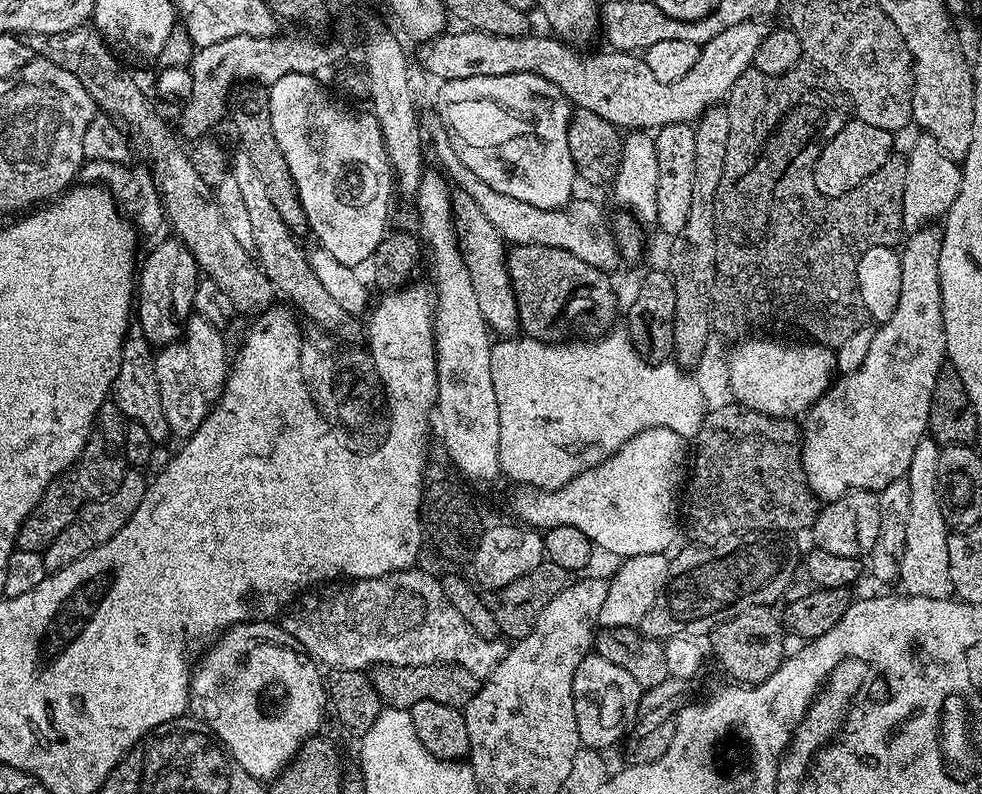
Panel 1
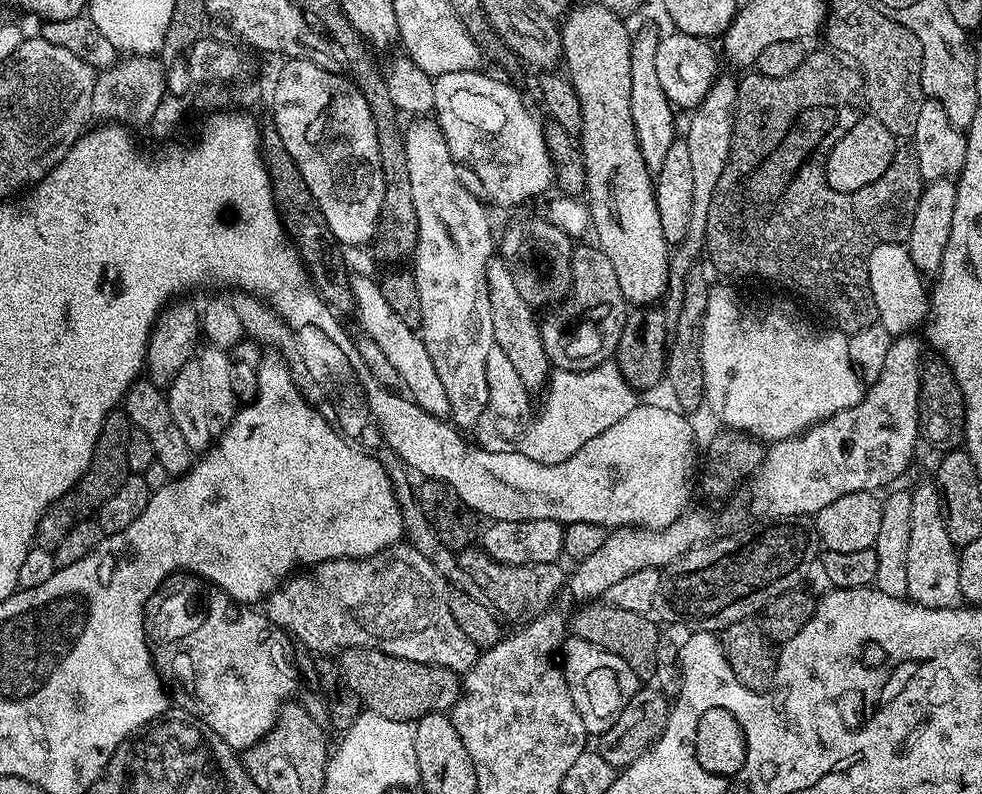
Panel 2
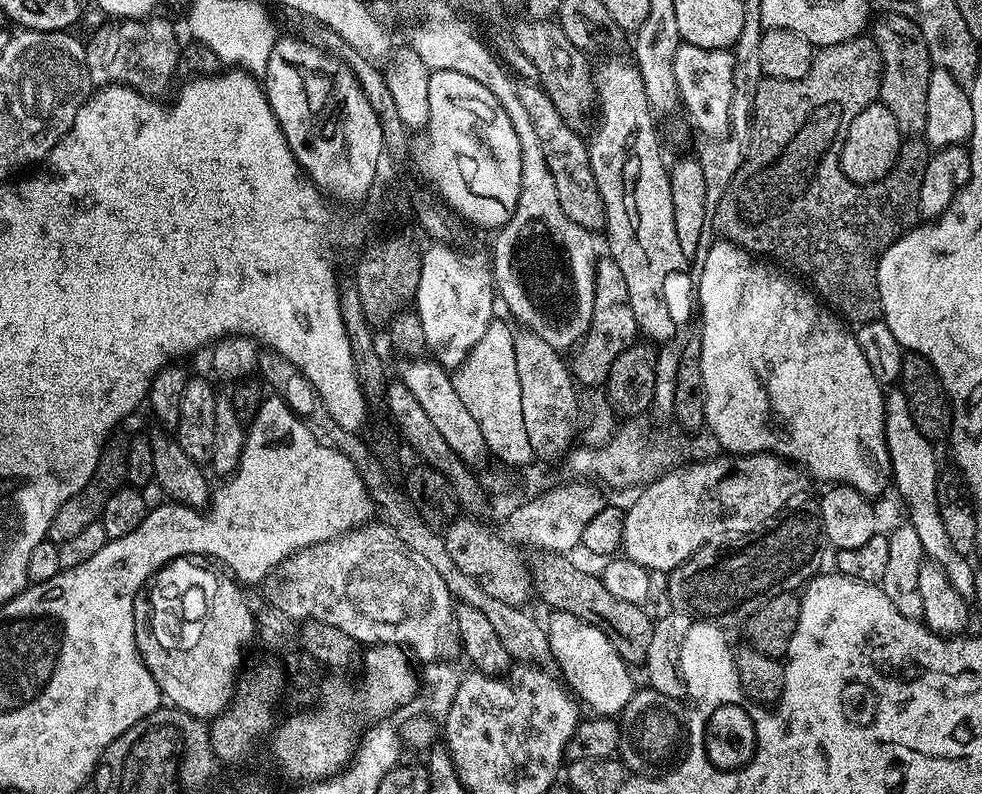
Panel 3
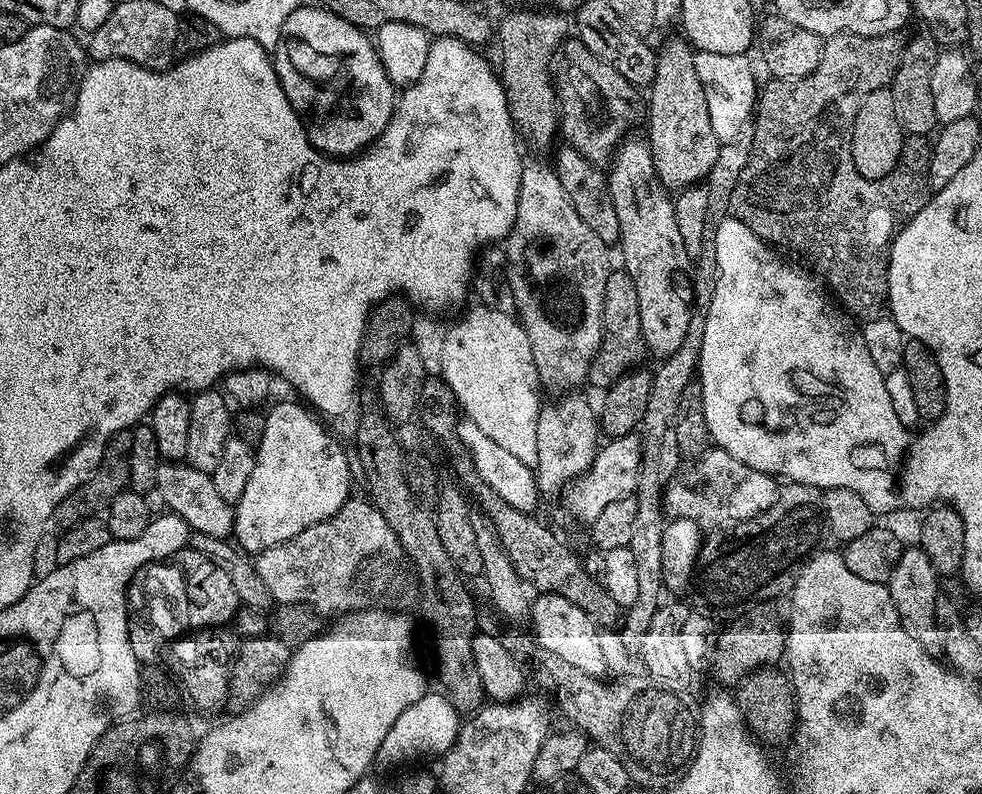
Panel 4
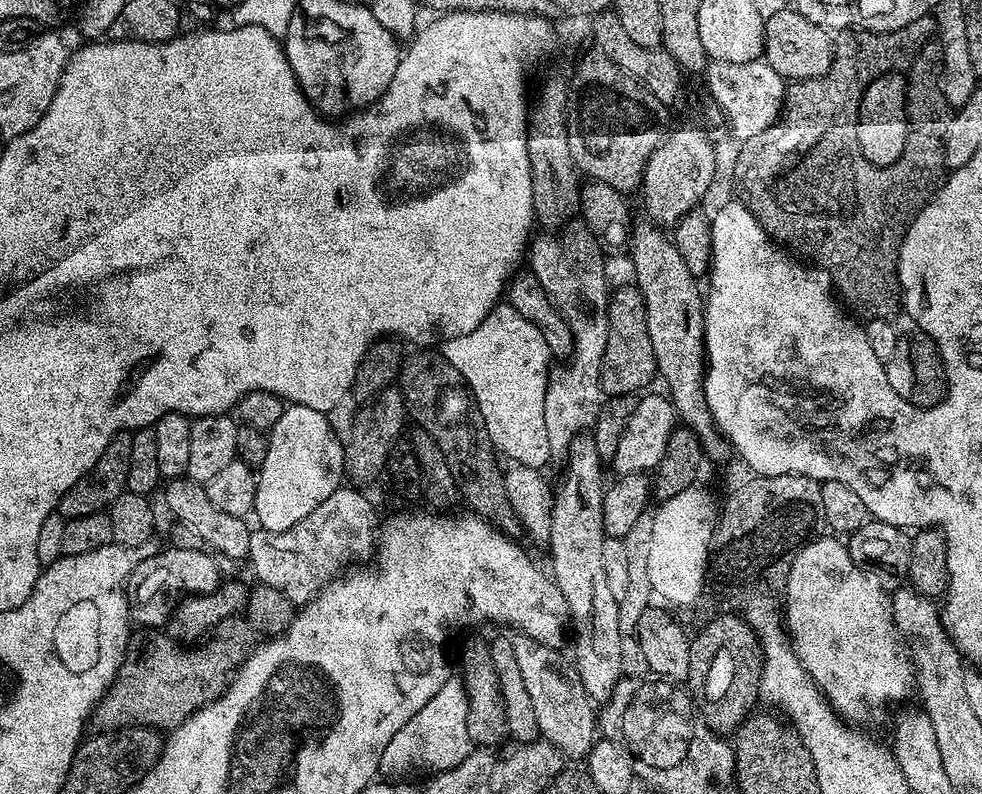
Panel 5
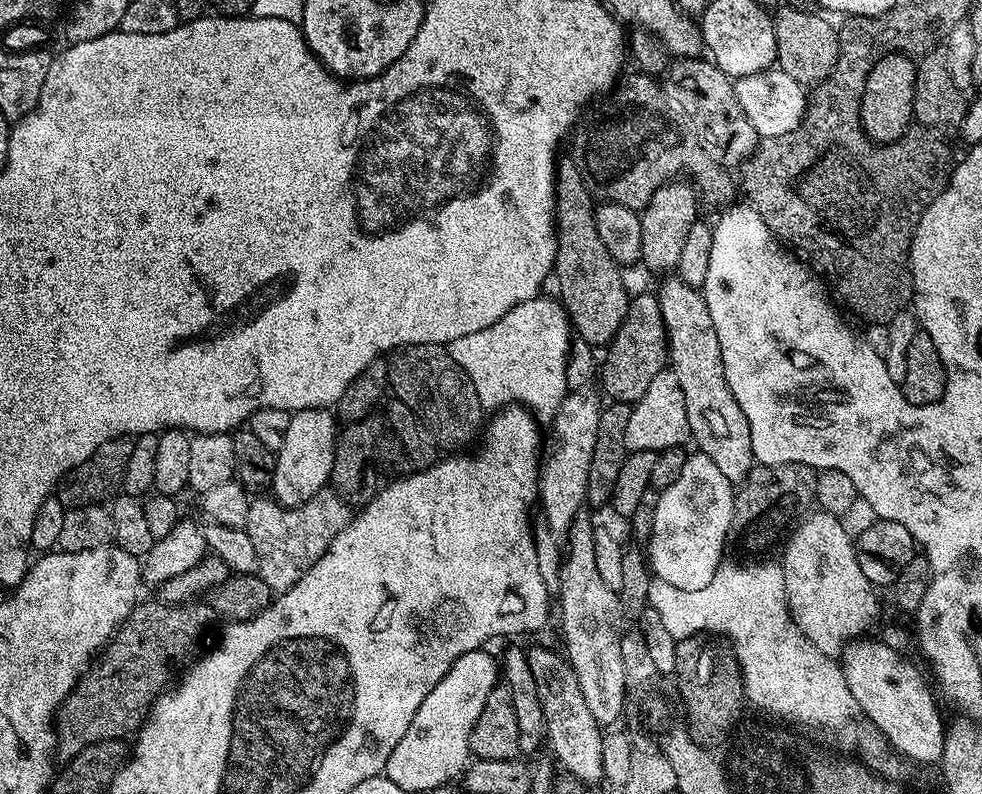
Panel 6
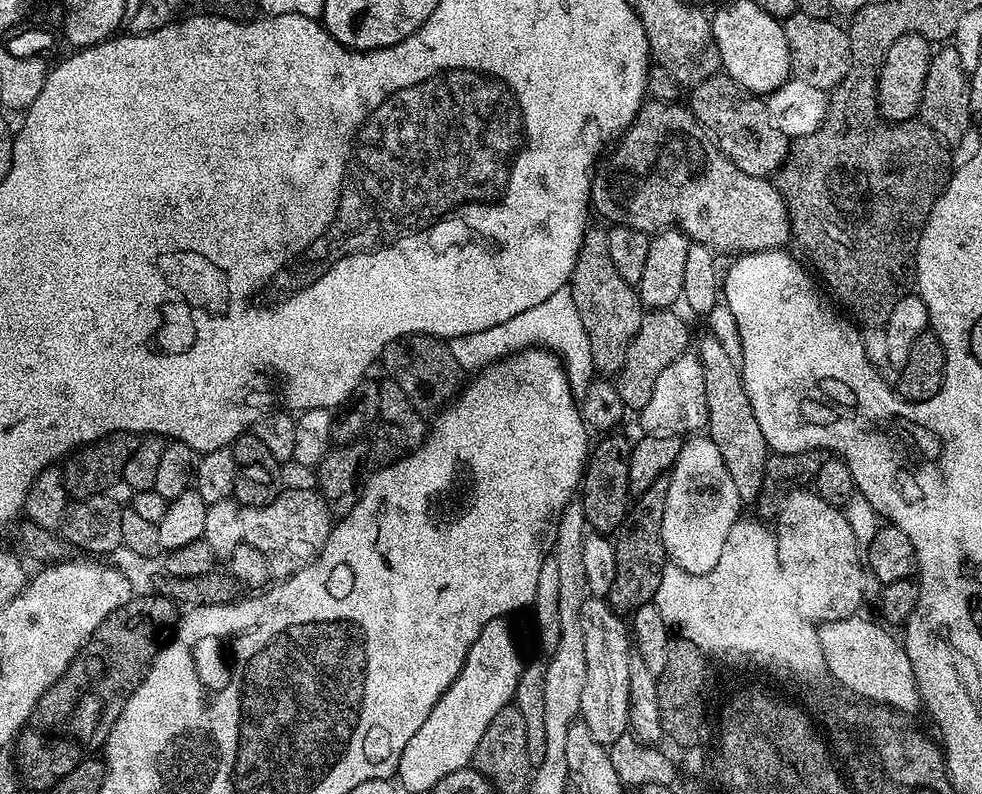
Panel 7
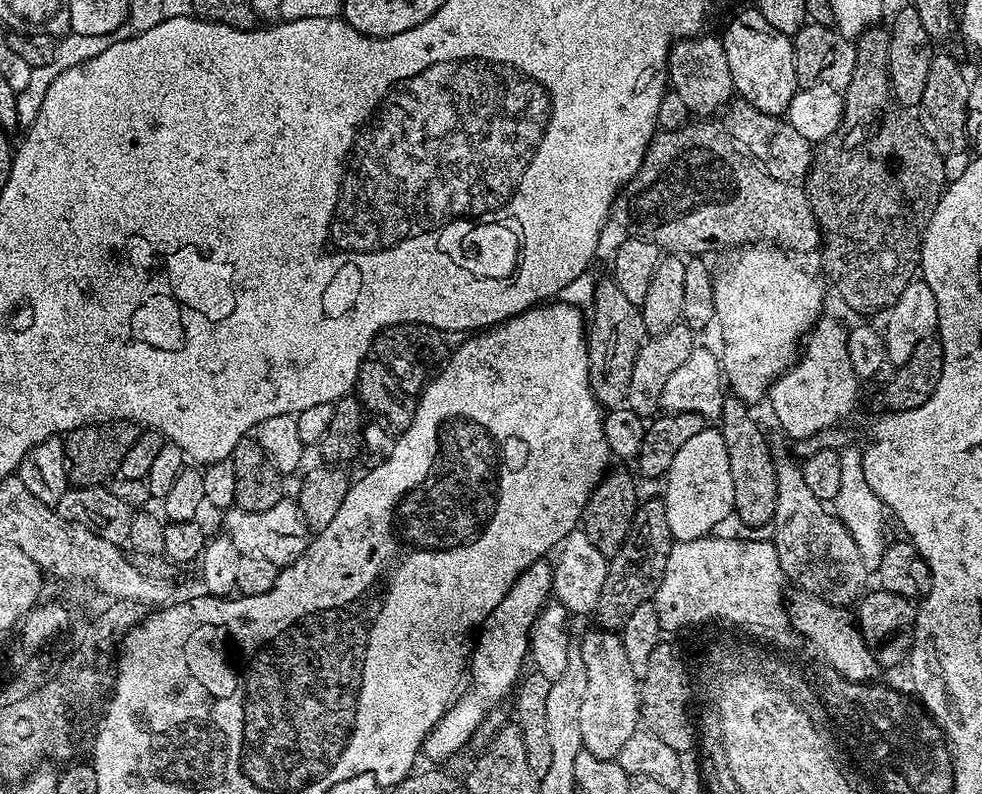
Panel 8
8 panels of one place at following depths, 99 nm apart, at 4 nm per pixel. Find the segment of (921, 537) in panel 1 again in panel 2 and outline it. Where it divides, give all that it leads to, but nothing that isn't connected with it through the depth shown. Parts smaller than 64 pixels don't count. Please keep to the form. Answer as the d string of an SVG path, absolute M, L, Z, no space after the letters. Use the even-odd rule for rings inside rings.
M931 479L924 480L916 489L911 489L910 544L906 555L907 599L913 604L921 604L934 610L950 610L965 603L962 586L958 582L960 553L958 545L950 542L946 534L944 505L940 503L940 492Z

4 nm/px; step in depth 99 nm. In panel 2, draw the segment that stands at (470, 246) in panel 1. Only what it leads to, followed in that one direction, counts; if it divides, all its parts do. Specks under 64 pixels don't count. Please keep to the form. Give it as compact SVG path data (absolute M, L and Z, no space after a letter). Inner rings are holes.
M493 258L486 266L486 286L490 292L490 318L494 321L495 347L500 348L506 358L510 358L514 370L518 370L521 381L529 390L543 389L550 379L550 365L546 358L537 313L526 302L526 298L518 294L518 286L503 260Z

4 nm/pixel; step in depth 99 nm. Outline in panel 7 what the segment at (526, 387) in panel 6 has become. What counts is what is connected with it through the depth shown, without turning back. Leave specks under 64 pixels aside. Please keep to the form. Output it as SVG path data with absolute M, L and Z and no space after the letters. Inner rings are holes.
M565 286L554 290L546 302L538 302L531 310L522 310L522 314L514 314L506 322L498 326L490 326L490 330L478 330L478 334L462 334L453 336L447 341L450 354L459 365L476 373L495 364L497 360L520 352L524 348L547 348L556 353L568 381L572 387L572 395L583 398L586 390L592 385L594 369L590 354L590 338L586 338L586 326L582 326L582 318L578 314L578 306L574 306L574 294L571 287Z

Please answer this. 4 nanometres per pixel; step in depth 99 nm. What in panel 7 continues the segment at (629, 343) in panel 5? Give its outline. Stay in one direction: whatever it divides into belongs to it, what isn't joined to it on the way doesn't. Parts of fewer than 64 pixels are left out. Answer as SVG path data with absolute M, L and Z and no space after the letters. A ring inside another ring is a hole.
M653 308L645 311L642 322L638 326L638 334L630 342L626 350L626 362L620 371L615 373L616 392L622 398L625 409L639 410L650 402L650 393L654 390L654 382L658 382L658 374L674 362L684 352L689 351L688 324L672 308Z

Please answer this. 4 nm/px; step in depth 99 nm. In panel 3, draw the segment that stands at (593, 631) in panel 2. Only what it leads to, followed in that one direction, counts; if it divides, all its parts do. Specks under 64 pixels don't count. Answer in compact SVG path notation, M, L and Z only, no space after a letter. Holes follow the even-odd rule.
M537 551L533 556L536 557L531 557L530 567L534 592L537 597L541 596L549 604L549 609L574 614L574 618L582 618L582 622L590 622L590 626L598 626L598 630L602 630L602 634L606 634L606 638L610 638L614 650L618 650L618 654L627 664L630 666L643 665L646 654L650 650L650 634L654 620L653 617L650 618L644 613L645 609L641 605L625 602L623 598L617 598L616 595L610 594L610 590L606 590L606 586L595 571L587 572L586 569L571 564L568 561L571 559L567 555L559 552Z

